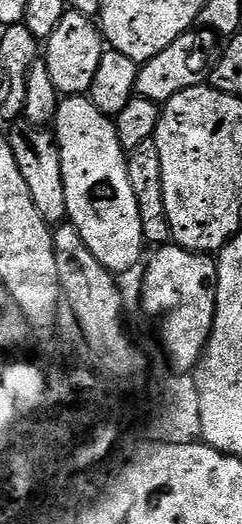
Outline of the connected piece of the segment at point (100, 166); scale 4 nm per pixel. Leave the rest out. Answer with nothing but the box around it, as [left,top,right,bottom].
[53,95,145,275]

